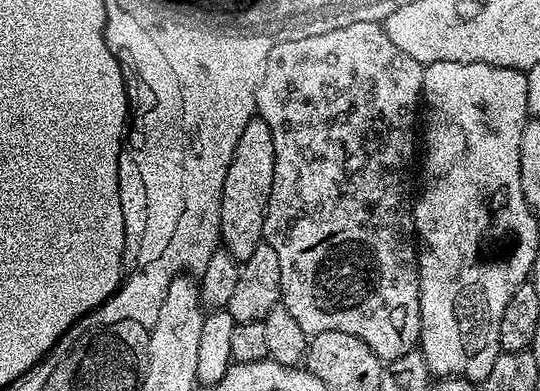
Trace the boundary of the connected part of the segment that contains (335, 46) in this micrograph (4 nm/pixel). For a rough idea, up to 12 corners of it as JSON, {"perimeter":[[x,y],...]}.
{"perimeter":[[377,22],[279,42],[263,240],[306,334],[421,339],[425,70]]}

